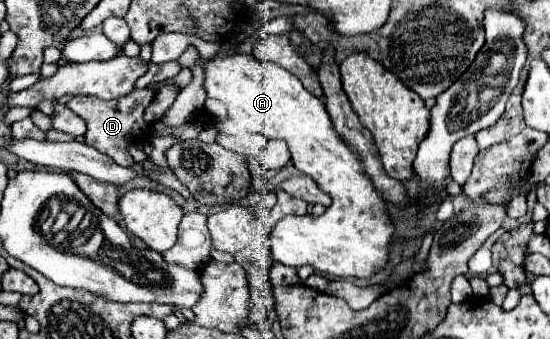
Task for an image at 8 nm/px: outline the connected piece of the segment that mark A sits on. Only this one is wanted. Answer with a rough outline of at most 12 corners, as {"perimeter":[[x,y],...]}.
{"perimeter":[[252,53],[200,59],[208,97],[332,193],[274,259],[334,277],[388,261],[384,199],[324,101]]}

